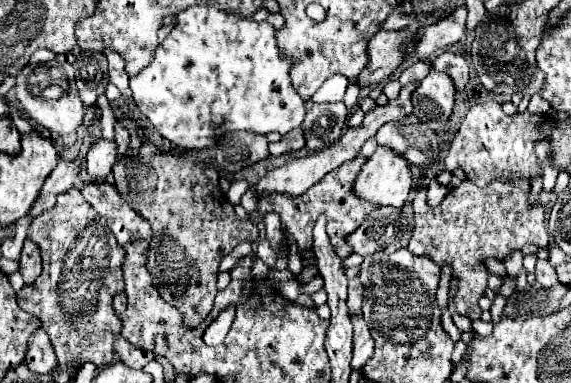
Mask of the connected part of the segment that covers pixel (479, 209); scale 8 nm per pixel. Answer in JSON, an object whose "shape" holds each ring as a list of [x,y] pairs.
{"shape":[[[464,180],[458,188],[450,190],[448,196],[438,206],[428,206],[426,202],[426,190],[420,188],[416,192],[416,198],[412,202],[414,210],[414,230],[412,240],[408,244],[410,252],[428,256],[432,262],[440,266],[452,268],[452,280],[456,282],[458,290],[454,294],[454,308],[458,314],[468,316],[472,320],[478,320],[482,310],[478,308],[478,298],[484,296],[484,290],[488,288],[488,268],[484,266],[486,258],[498,258],[506,260],[516,250],[520,250],[526,242],[536,244],[538,248],[548,248],[548,230],[544,224],[544,208],[538,204],[528,204],[530,198],[530,182],[528,180],[492,180],[484,188],[476,188],[476,184]]]}

